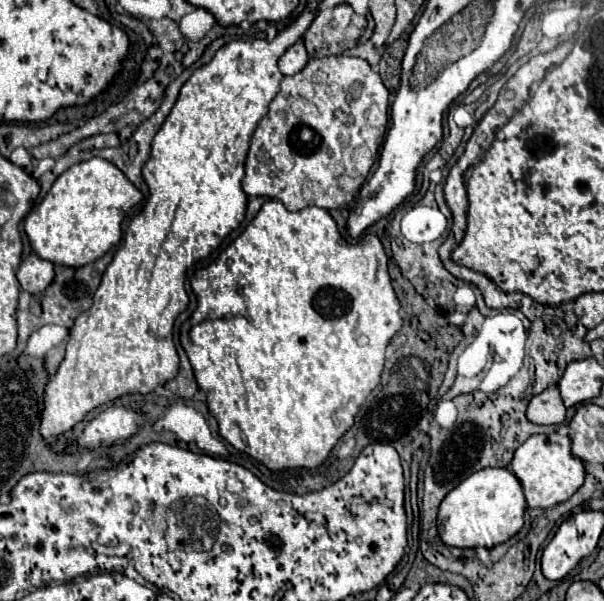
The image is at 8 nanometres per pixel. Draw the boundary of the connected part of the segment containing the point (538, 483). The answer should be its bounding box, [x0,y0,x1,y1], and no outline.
[509,434,585,508]

